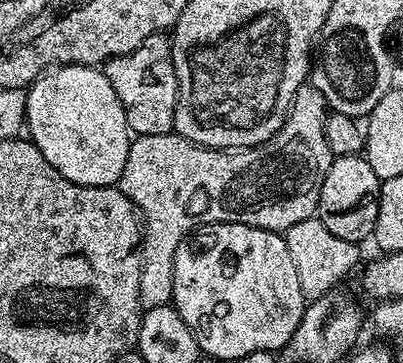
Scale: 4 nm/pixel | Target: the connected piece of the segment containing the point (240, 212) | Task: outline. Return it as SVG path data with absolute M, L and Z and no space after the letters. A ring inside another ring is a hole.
M304 85L297 89L295 100L291 103L291 108L287 110L287 119L281 125L281 129L271 139L265 143L258 143L255 147L236 147L234 149L220 149L218 147L203 147L199 143L189 141L185 137L174 133L169 135L135 135L129 145L129 157L125 157L125 169L121 173L117 184L120 191L129 197L129 201L134 205L136 211L141 216L141 262L139 264L139 302L144 308L165 307L171 303L173 293L173 257L177 245L182 239L187 238L197 227L204 223L244 223L260 227L266 231L278 231L286 233L290 227L297 225L297 221L305 221L312 218L319 209L319 194L321 185L325 181L325 173L329 173L329 165L332 161L331 150L325 141L325 121L329 114L329 108L321 93L310 85Z

